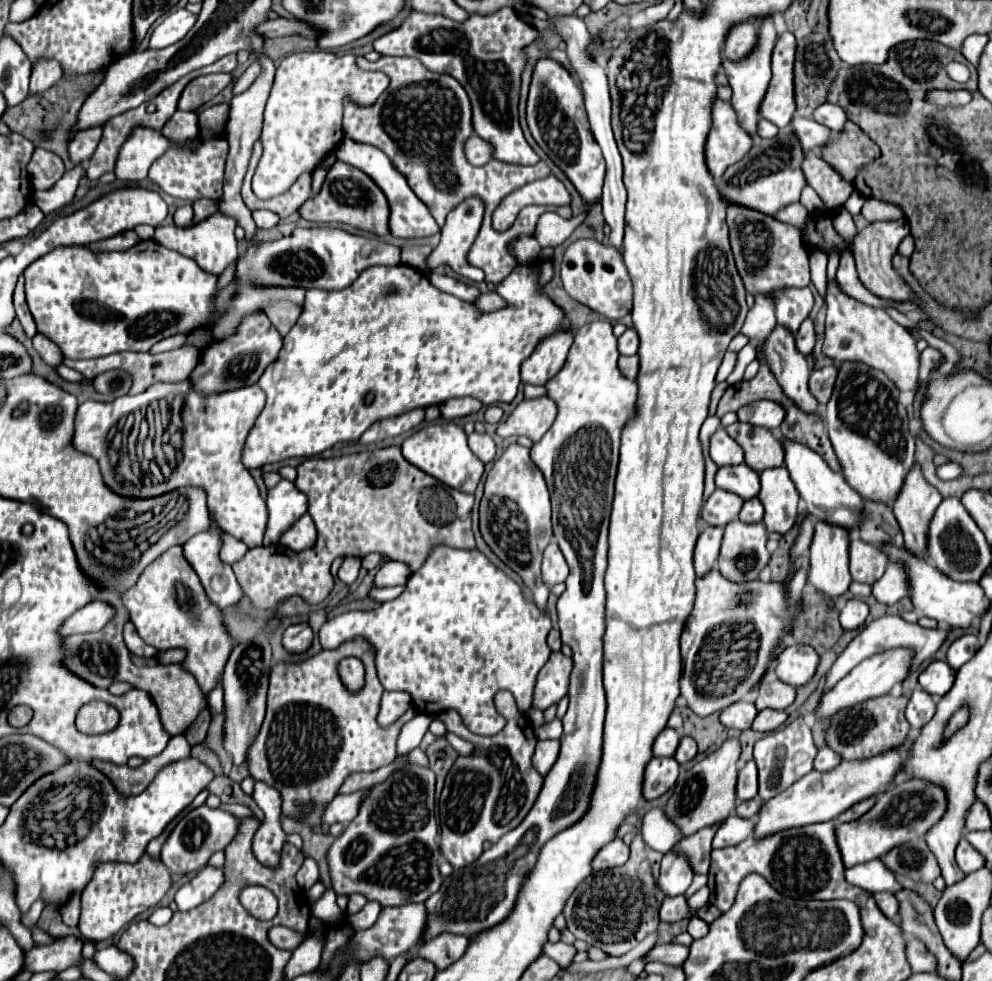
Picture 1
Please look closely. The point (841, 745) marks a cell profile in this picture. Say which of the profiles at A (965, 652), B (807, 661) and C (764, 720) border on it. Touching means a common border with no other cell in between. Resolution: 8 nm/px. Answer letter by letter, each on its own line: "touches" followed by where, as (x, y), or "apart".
A: apart
B: apart
C: apart

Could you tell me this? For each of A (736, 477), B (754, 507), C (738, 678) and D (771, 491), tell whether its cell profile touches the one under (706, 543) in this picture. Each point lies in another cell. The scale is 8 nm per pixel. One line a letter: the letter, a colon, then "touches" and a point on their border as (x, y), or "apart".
A: apart
B: apart
C: touches (706, 572)
D: apart

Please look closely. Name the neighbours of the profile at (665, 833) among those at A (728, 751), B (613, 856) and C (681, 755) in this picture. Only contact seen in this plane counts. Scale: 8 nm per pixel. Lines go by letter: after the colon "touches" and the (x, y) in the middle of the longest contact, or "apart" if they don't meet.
A: touches (672, 821)
B: apart
C: apart

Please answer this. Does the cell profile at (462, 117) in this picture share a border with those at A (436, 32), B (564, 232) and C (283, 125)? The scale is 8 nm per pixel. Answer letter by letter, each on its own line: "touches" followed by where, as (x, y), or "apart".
A: touches (441, 73)
B: touches (550, 211)
C: touches (356, 103)

